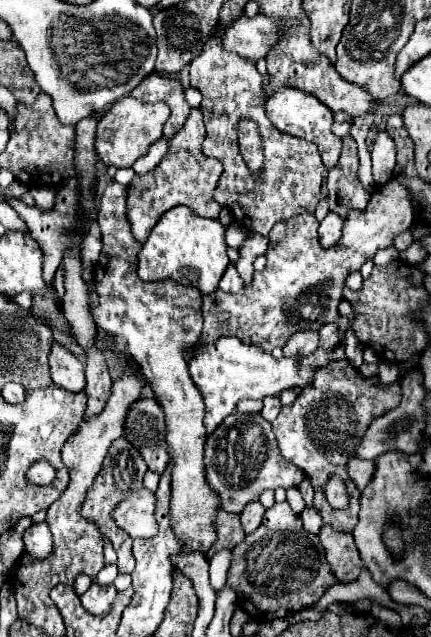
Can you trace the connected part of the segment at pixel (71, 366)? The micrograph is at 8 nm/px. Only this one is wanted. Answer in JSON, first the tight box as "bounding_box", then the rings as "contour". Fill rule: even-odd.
{"bounding_box":[49,343,85,391],"contour":[[[53,343],[49,353],[49,371],[55,385],[67,391],[85,389],[85,367],[77,357],[59,343]]]}

